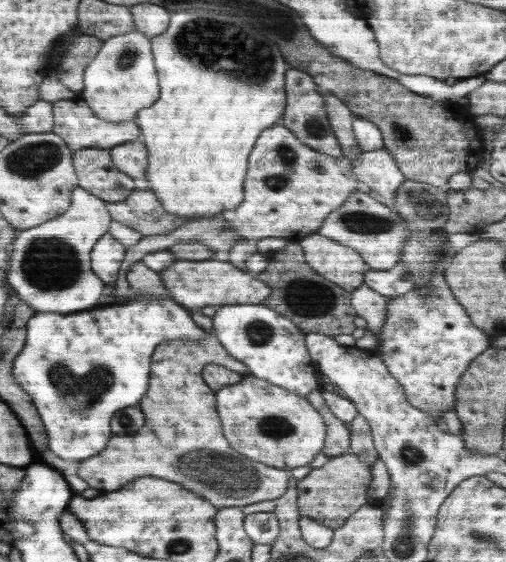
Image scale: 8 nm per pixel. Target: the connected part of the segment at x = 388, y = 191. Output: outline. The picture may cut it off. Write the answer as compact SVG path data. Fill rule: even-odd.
M385 148L359 154L352 161L350 170L361 188L384 203L391 204L397 188L406 180L397 162Z

